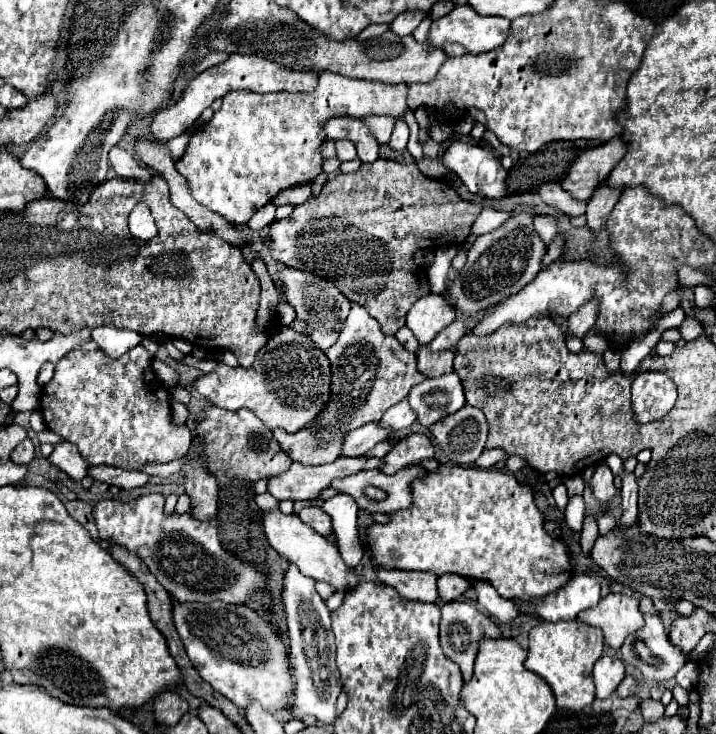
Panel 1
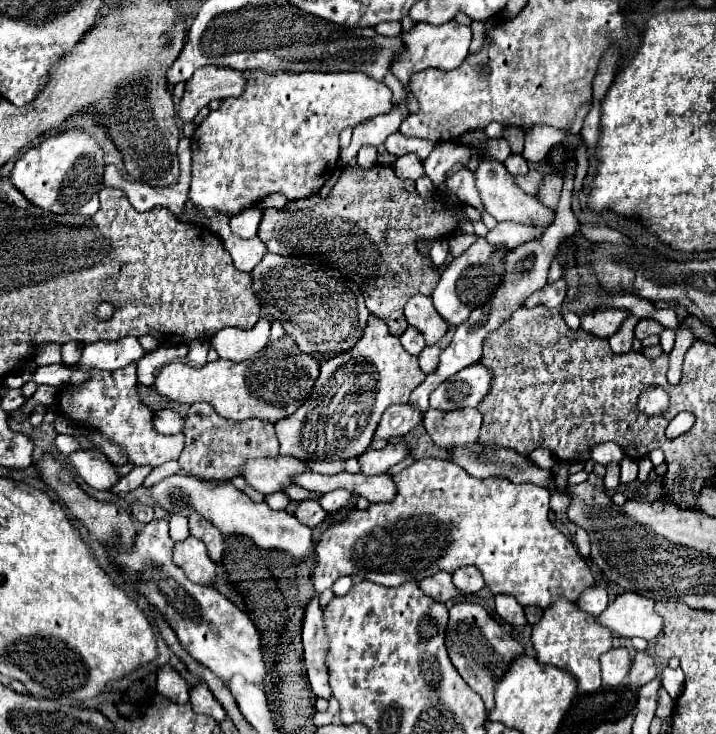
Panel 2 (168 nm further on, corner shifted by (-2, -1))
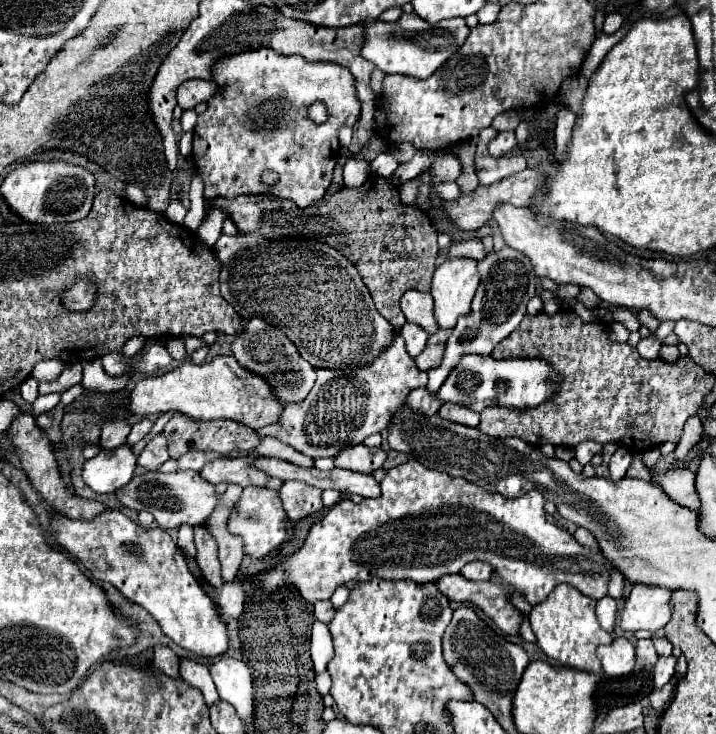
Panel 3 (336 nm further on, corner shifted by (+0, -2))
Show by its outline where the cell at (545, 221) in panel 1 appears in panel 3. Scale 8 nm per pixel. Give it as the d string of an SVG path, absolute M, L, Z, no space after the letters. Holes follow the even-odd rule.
M462 240L462 242L452 242L450 246L450 258L464 256L464 258L474 258L474 260L484 260L488 256L482 240Z

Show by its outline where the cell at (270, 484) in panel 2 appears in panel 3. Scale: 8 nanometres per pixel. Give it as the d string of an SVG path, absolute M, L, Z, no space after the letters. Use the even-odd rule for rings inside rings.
M242 456L242 458L218 458L208 462L200 474L204 480L218 484L240 484L240 486L266 486L270 476L254 466L258 456Z

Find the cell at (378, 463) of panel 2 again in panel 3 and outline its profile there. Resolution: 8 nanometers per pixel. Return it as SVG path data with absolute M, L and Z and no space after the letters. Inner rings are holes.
M364 444L346 448L334 460L338 468L346 468L352 472L366 472L366 474L372 474L374 470L382 468L384 462L386 462L386 452L382 448L368 448Z

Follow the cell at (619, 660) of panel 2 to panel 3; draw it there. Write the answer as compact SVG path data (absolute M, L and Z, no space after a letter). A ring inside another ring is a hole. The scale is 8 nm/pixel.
M614 638L610 646L598 646L598 658L602 662L604 674L610 678L630 674L636 662L634 646L628 638Z

